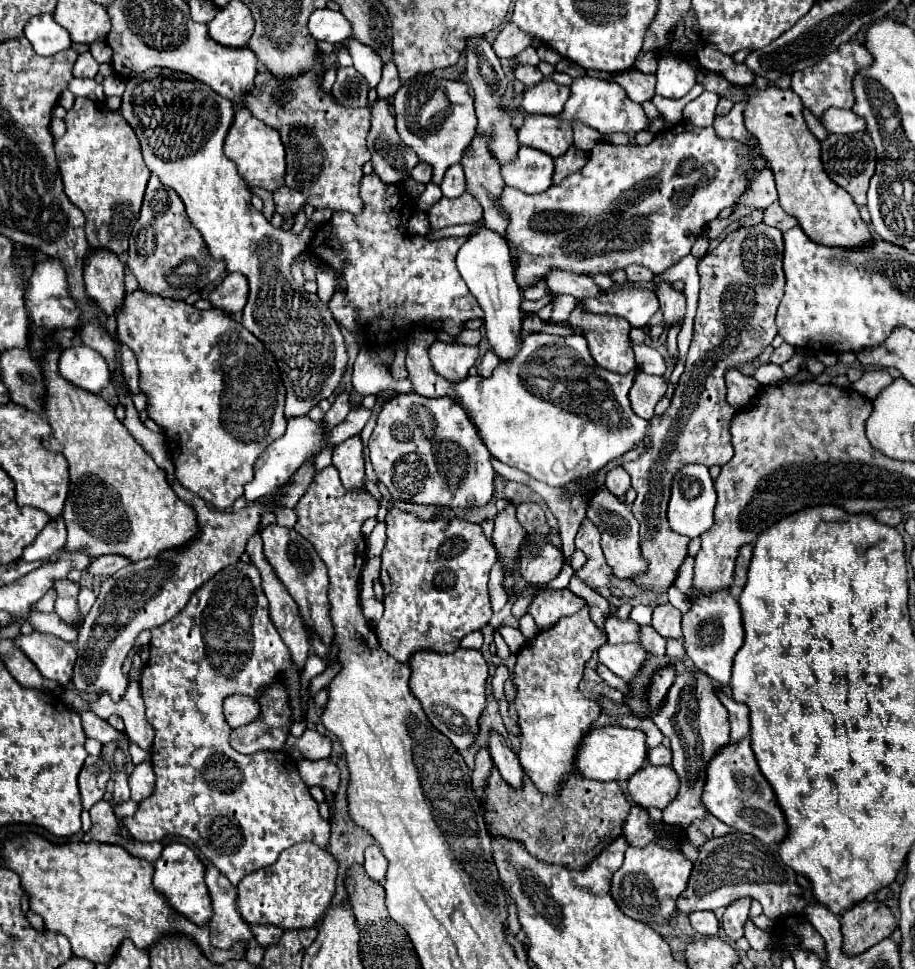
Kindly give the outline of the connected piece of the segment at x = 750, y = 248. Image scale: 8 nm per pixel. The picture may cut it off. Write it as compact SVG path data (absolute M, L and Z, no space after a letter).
M757 224L749 228L739 228L727 234L721 244L707 252L699 260L699 276L701 276L701 292L699 292L699 308L695 314L695 328L691 348L687 352L685 370L677 382L677 388L671 398L671 406L661 416L651 418L651 428L647 440L635 450L627 452L623 460L610 462L595 473L578 480L581 492L573 498L563 498L559 488L551 488L535 478L519 472L511 466L499 464L492 457L491 463L503 478L529 486L537 492L553 512L559 524L559 534L563 542L563 554L570 564L571 554L575 550L575 534L585 518L585 502L589 500L589 492L593 488L604 486L606 473L614 464L625 468L633 480L633 488L637 490L637 498L631 504L631 512L641 524L641 556L647 562L647 570L631 578L631 582L643 592L665 594L669 586L675 582L677 570L687 556L687 536L679 536L671 532L667 524L667 502L671 494L671 480L675 472L685 462L699 462L705 466L725 466L733 458L731 432L729 424L733 420L735 410L727 402L727 384L725 372L731 368L741 368L753 362L775 338L775 310L783 298L785 288L785 272L783 272L783 234L777 228L767 224Z

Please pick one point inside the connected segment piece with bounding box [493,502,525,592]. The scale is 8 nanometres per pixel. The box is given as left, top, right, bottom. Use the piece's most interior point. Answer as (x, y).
(508, 533)

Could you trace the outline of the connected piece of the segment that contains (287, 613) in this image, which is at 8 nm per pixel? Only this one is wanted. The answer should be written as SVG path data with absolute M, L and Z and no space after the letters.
M259 532L249 538L249 542L247 542L247 554L249 554L251 562L253 562L253 564L259 568L259 572L261 572L263 588L265 588L265 594L267 594L267 600L269 600L269 608L271 608L271 620L275 622L275 628L281 632L281 638L283 638L283 642L287 644L287 648L289 648L289 652L291 652L291 658L293 658L297 670L303 670L303 666L305 666L305 662L307 662L307 658L309 658L311 642L309 642L309 638L307 638L307 632L303 632L305 628L303 628L303 620L301 620L301 616L299 616L299 608L297 608L295 600L293 600L291 594L287 592L287 588L277 580L277 576L275 576L271 564L269 564L267 558L263 556L263 542L261 542Z

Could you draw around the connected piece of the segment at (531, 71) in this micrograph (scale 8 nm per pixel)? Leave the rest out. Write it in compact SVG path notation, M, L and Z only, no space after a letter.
M525 64L525 66L517 66L515 68L515 78L517 80L521 80L527 88L531 88L531 86L535 86L535 84L539 84L541 80L543 80L543 74L535 68L535 66L529 66L529 64Z

